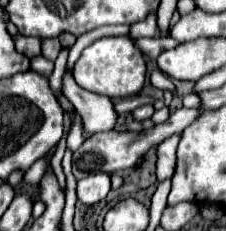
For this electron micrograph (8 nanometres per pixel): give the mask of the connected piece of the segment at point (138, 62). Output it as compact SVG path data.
M109 36L99 38L91 46L87 46L81 58L73 66L75 82L95 94L107 98L129 98L143 88L145 82L145 60L143 52L133 46L129 36Z

